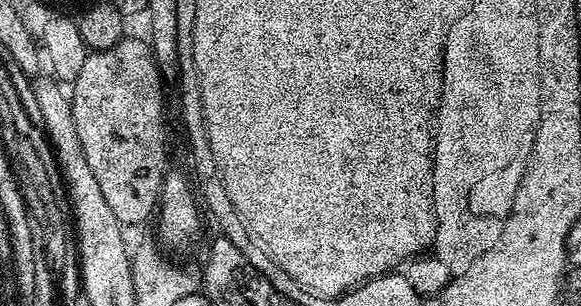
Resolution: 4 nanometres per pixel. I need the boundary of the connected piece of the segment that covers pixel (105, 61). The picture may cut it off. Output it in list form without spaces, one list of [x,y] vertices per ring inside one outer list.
[[[126,35],[107,50],[91,52],[72,78],[74,93],[70,97],[72,115],[76,119],[76,135],[84,147],[84,159],[96,178],[96,184],[124,227],[142,225],[155,216],[162,195],[162,178],[168,172],[166,165],[166,125],[162,122],[162,88],[164,82],[158,73],[154,52],[145,40]]]

